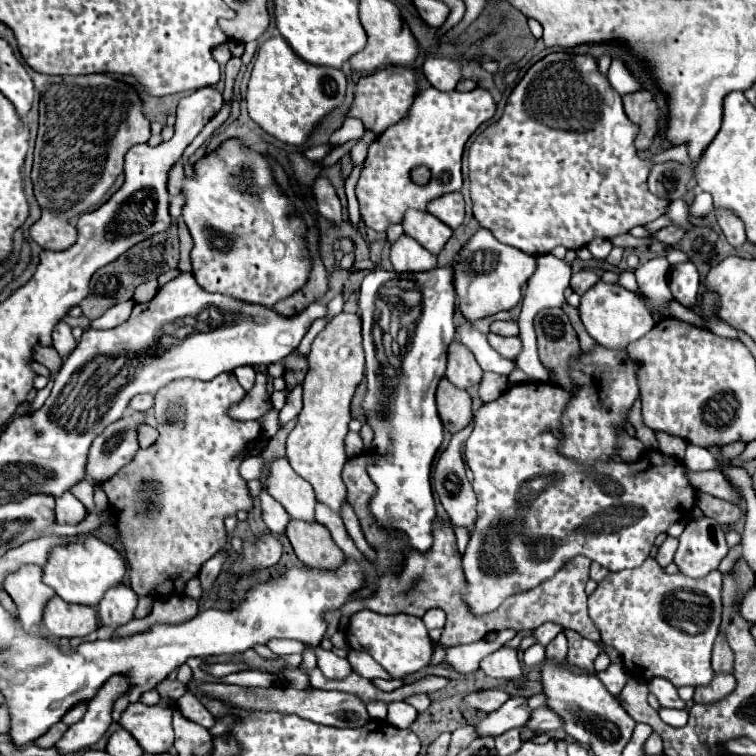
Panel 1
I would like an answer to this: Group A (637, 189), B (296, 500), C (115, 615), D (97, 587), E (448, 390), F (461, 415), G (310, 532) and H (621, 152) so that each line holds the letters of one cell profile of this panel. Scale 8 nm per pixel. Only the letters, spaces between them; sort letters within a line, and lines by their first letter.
A H
B
C
D
E F
G

